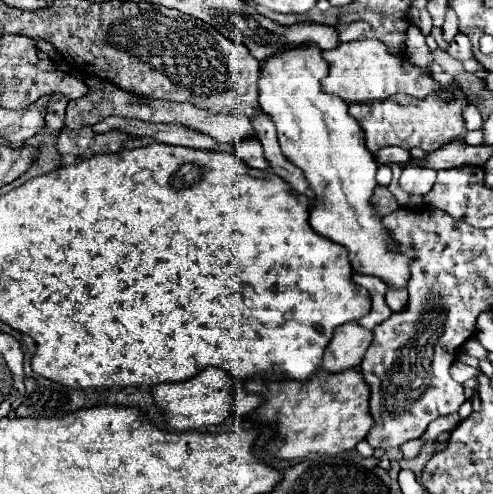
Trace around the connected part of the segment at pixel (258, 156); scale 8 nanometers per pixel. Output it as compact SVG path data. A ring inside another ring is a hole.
M256 138L244 140L236 144L236 156L242 160L242 164L256 168L256 170L268 170L270 166L266 164L266 158L262 156L262 144Z

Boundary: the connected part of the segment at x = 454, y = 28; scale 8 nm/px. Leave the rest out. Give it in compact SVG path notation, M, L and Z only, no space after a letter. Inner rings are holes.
M449 5L446 10L445 22L442 26L442 30L444 40L447 43L450 43L454 36L458 33L458 19Z

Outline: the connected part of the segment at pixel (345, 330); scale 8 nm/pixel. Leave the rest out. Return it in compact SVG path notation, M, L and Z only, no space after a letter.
M358 322L342 324L342 328L334 330L334 336L324 352L322 370L342 372L348 368L360 368L360 362L372 344L374 334L362 328Z

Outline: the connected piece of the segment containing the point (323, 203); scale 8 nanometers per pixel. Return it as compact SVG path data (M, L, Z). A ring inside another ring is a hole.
M306 44L302 48L292 48L282 54L274 54L270 58L266 58L262 62L262 70L260 70L260 78L258 78L260 108L276 124L278 142L280 142L284 156L306 172L306 178L308 178L312 190L318 194L314 208L310 210L312 228L320 236L342 244L350 254L352 268L356 268L358 272L378 276L388 286L404 288L408 282L408 276L410 276L408 256L394 252L396 244L390 240L390 234L382 226L382 218L370 206L370 196L376 188L374 176L376 176L378 164L374 160L374 154L364 146L362 130L360 130L356 118L352 118L348 114L348 104L338 96L330 96L330 94L322 92L320 80L326 76L326 72L328 72L328 64L322 58L322 50L314 44Z

